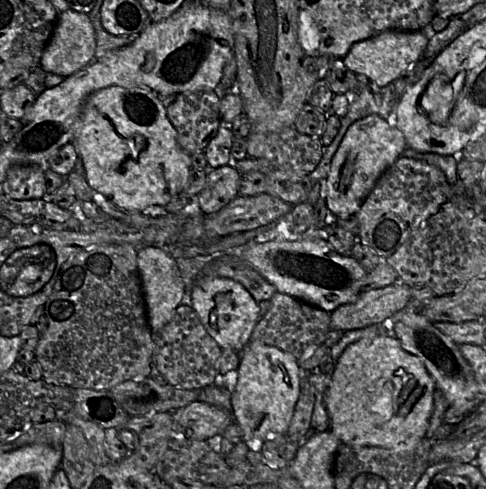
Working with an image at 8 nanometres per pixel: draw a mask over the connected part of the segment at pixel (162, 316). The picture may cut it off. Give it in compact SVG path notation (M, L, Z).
M141 246L137 252L137 264L147 310L148 324L153 333L160 331L174 316L176 308L183 303L186 280L177 260L156 246Z

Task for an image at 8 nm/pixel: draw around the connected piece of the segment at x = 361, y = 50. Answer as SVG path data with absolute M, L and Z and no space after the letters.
M386 30L366 40L355 42L342 60L355 74L363 74L379 86L385 86L394 83L423 56L429 34L429 30Z

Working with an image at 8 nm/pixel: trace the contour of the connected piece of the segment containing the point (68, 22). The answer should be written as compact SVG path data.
M71 8L59 13L51 37L40 59L40 68L46 73L67 78L89 65L95 58L95 31L89 15Z

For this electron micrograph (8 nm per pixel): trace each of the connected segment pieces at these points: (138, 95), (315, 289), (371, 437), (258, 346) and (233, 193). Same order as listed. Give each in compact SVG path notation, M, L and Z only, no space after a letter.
M117 85L109 86L93 92L88 96L84 103L82 115L76 128L74 139L72 140L77 154L80 155L83 160L86 171L86 177L84 178L87 178L87 182L90 187L94 191L103 194L116 205L130 211L142 212L150 206L164 206L173 196L183 192L188 180L189 170L191 168L189 160L190 154L183 150L179 145L177 132L167 117L166 107L157 98L157 93L158 92L152 91L151 89L143 86L122 87Z
M325 236L306 239L281 237L261 243L247 243L219 253L223 253L223 257L231 257L248 263L273 284L277 291L329 313L356 299L367 274L367 270L354 257L336 252Z
M393 334L350 344L334 365L326 393L330 431L346 445L413 450L424 438L434 406L435 383L420 359L405 351Z
M249 341L240 352L237 371L221 379L231 386L232 417L241 427L244 440L251 450L261 452L264 440L274 435L286 435L301 391L300 367L294 356L277 347Z
M231 159L230 164L218 168L205 168L207 173L205 187L198 194L198 203L204 215L218 212L239 195L238 182L241 173L235 168L234 162Z

